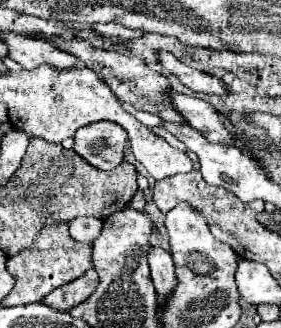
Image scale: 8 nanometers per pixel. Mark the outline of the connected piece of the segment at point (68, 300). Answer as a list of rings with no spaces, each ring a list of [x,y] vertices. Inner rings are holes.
[[[91,269],[89,273],[75,279],[73,283],[67,283],[65,287],[57,287],[57,291],[51,291],[41,303],[61,309],[61,311],[67,311],[69,307],[83,303],[95,291],[97,283],[99,283],[99,277],[97,277],[95,269]]]

